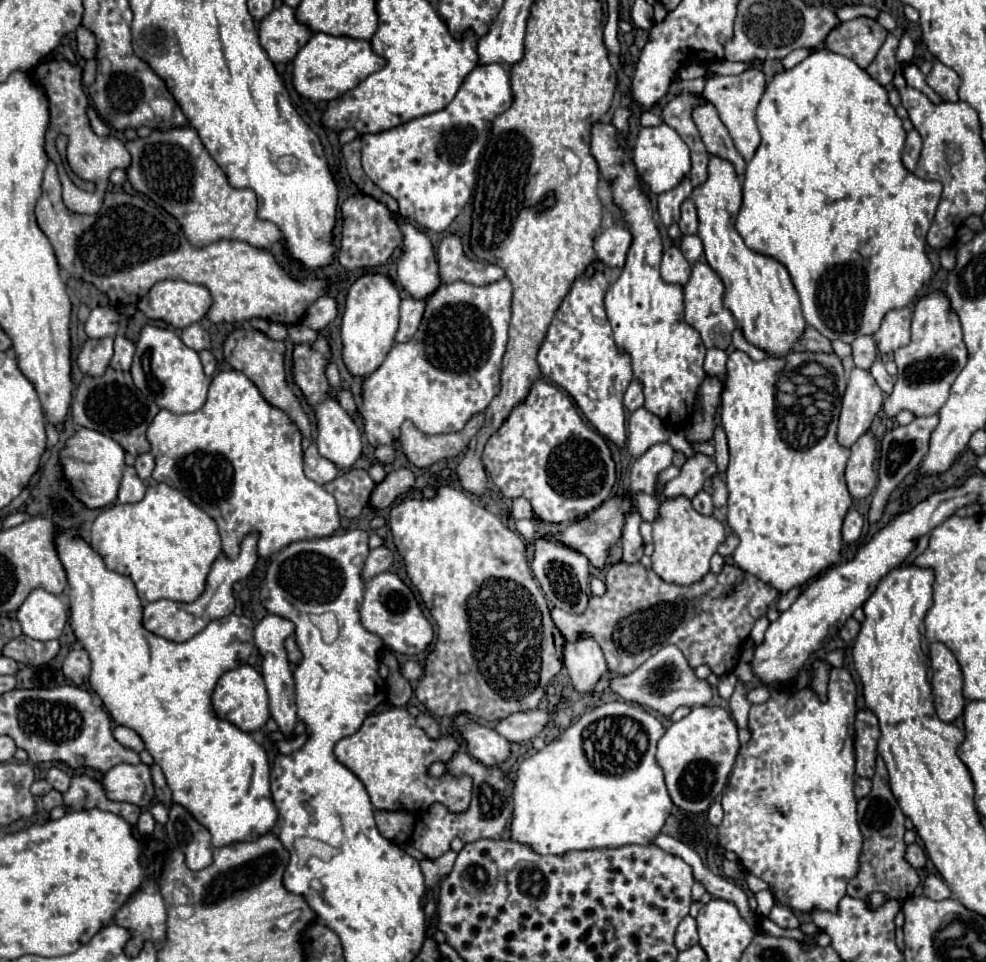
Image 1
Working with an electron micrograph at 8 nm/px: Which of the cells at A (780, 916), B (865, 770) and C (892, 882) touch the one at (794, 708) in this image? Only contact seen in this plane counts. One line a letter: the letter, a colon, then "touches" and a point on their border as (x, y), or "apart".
A: touches (787, 907)
B: touches (853, 744)
C: touches (861, 849)

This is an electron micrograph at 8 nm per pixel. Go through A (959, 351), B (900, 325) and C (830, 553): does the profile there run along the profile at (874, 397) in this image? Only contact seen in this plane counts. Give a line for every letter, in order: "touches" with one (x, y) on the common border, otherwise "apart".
A: touches (882, 404)
B: apart
C: touches (838, 418)

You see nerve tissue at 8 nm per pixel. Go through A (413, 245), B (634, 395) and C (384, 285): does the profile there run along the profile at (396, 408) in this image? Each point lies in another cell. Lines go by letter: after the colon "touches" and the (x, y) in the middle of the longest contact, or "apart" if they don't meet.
A: touches (434, 291)
B: apart
C: touches (380, 364)

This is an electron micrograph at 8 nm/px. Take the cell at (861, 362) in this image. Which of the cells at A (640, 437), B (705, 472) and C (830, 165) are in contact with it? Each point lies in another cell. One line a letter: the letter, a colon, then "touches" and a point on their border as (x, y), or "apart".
A: apart
B: apart
C: touches (861, 335)

